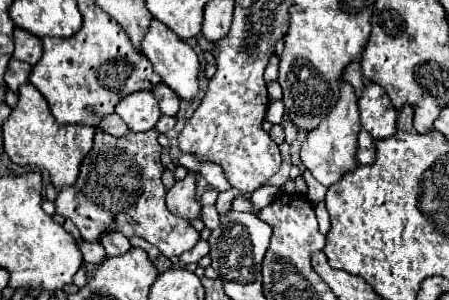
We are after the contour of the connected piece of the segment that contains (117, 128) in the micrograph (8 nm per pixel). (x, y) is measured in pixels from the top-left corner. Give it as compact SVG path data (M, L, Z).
M112 114L112 116L104 118L104 120L102 120L98 126L100 126L104 132L114 134L114 136L126 136L126 132L130 130L130 128L126 128L126 126L122 124L120 116L116 116L116 114Z

